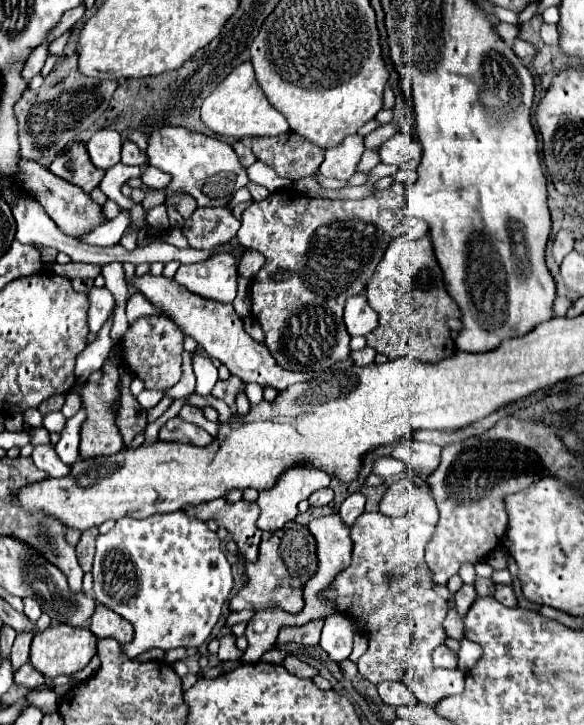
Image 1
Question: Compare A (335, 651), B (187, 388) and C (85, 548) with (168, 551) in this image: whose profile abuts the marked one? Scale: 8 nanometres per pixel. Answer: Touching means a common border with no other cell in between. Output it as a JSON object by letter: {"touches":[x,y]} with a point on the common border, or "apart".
{"A":"apart","B":"apart","C":{"touches":[94,552]}}

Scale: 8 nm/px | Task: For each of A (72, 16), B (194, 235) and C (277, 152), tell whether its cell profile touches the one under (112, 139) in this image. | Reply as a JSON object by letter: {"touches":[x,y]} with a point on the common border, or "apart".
{"A":"apart","B":"apart","C":"apart"}

